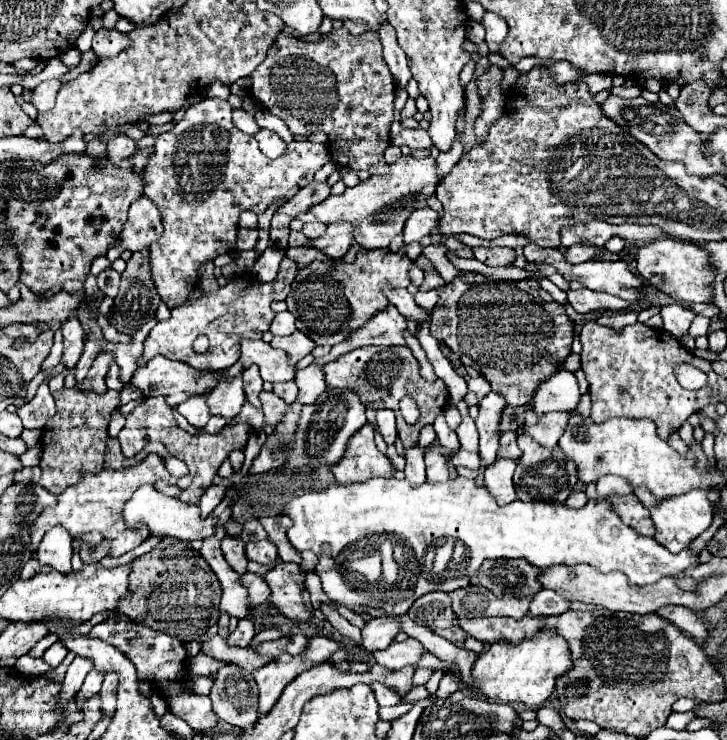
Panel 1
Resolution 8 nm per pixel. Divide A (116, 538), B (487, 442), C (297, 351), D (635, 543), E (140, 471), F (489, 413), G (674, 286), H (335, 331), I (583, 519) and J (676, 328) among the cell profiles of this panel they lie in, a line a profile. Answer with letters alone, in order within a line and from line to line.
A E
B F
C
D I
G
H
J

